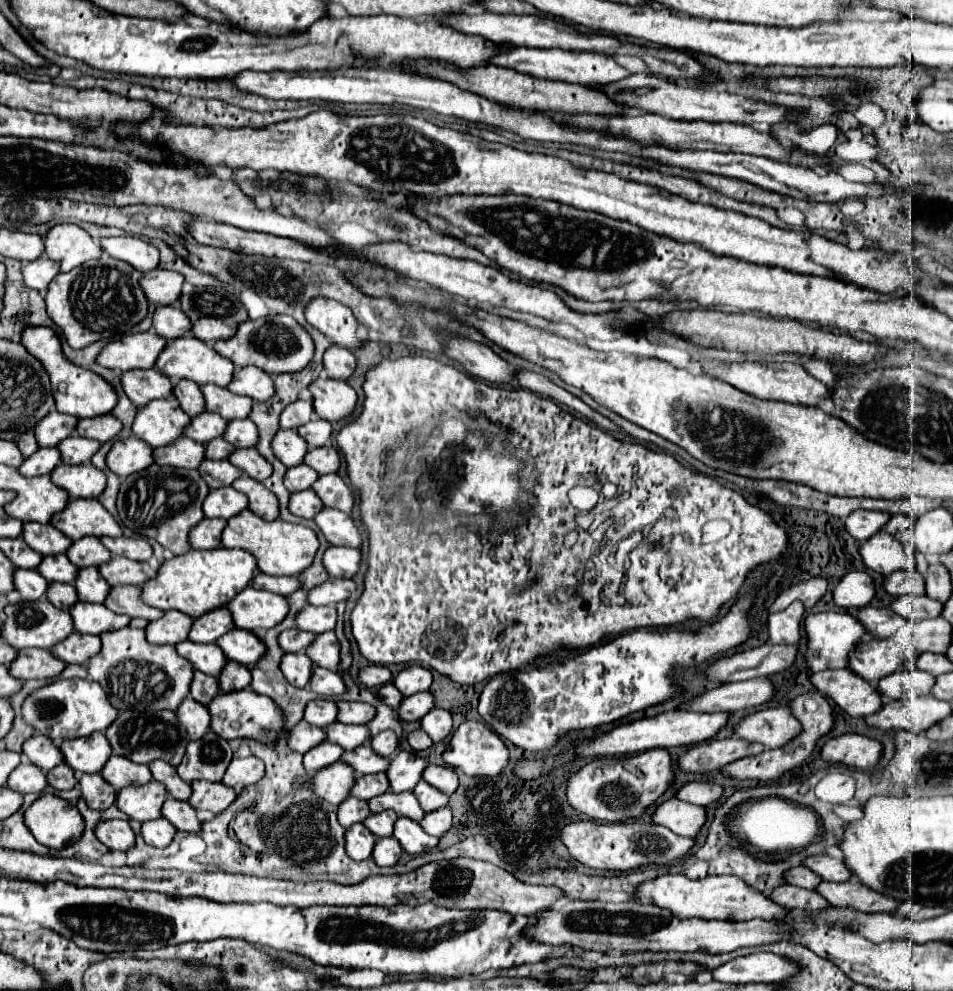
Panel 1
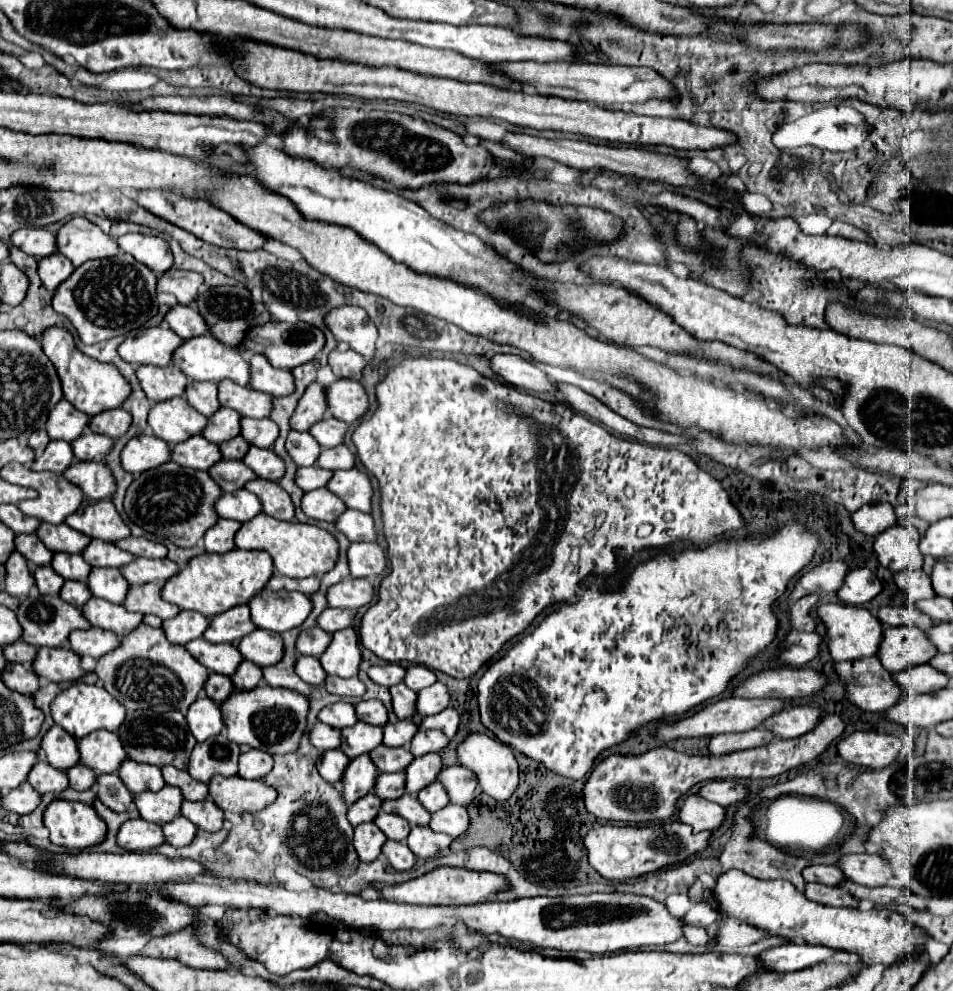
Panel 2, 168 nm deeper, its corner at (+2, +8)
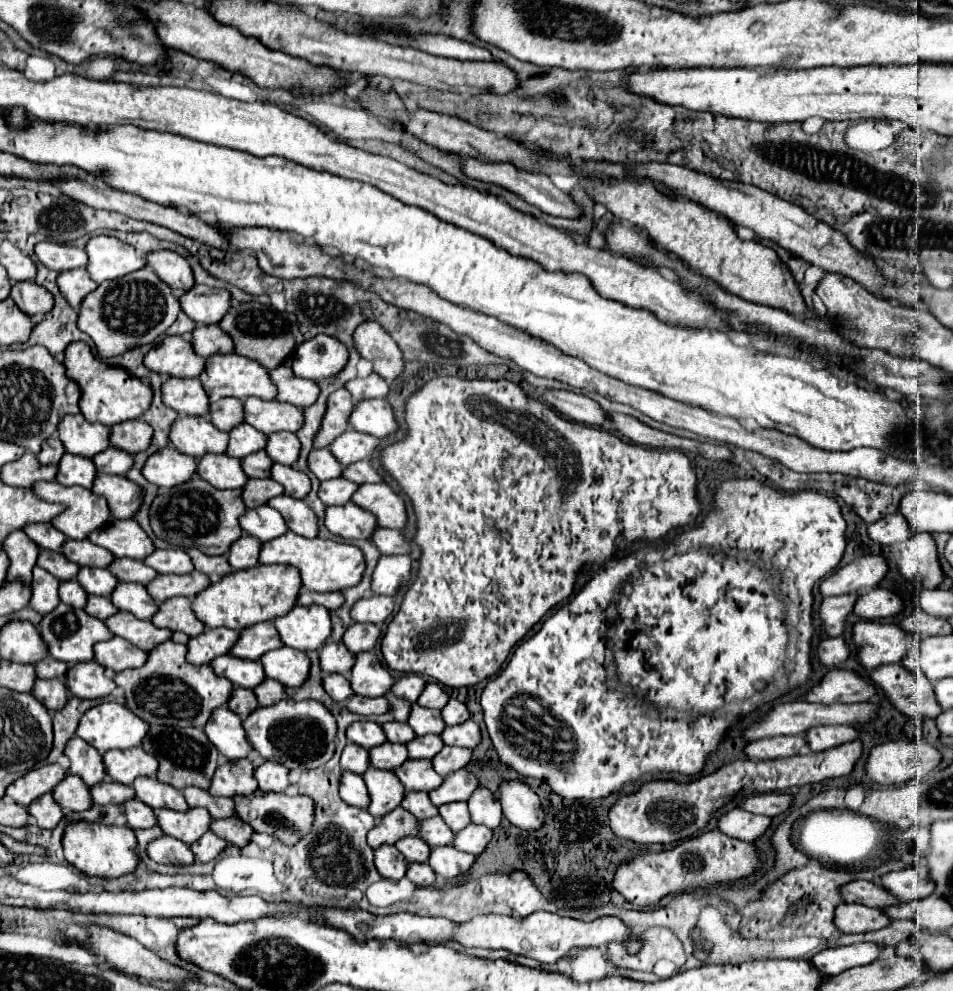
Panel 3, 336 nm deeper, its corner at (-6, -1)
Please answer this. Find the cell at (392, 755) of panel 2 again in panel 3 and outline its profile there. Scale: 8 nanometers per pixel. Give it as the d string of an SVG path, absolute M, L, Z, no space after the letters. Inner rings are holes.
M408 760L394 772L404 784L406 792L430 792L444 782L444 778L434 772L430 760Z

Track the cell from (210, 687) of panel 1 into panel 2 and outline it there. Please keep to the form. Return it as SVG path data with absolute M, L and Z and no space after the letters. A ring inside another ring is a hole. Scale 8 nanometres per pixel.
M210 673L206 683L204 683L204 693L208 697L212 697L212 701L216 701L216 703L224 701L232 691L234 691L234 685L232 685L230 677L226 677L226 675Z

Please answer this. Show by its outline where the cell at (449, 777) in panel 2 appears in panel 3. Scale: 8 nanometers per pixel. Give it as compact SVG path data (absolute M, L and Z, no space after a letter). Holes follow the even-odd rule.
M476 788L476 792L472 794L472 798L468 800L470 806L470 814L472 814L472 822L476 824L484 824L488 828L498 828L502 822L502 806L500 800L486 788Z

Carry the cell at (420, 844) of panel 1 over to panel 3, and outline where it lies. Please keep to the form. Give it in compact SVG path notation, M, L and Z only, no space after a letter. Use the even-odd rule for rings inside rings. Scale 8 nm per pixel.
M442 846L442 848L432 848L428 864L434 868L434 872L446 880L452 880L460 874L466 874L472 864L476 862L474 854L460 852L454 846Z

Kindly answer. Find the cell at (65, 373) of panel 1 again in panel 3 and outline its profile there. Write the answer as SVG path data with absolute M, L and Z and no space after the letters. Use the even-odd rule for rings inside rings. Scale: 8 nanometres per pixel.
M72 342L66 348L66 370L68 376L80 384L82 398L80 398L80 410L88 422L100 422L104 426L114 426L124 420L140 418L152 404L152 388L150 384L144 384L140 378L132 376L124 368L110 366L102 360L98 360L90 346L84 342Z

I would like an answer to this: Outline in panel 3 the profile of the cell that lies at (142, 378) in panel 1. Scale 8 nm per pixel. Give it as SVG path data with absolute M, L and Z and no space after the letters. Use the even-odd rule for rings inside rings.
M170 378L162 384L162 400L166 406L176 408L180 416L204 416L210 406L210 398L200 388L198 378Z

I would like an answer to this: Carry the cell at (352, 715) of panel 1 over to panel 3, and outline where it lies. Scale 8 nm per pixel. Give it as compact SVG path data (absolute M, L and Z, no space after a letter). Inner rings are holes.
M386 722L386 724L382 724L382 728L384 728L384 734L388 736L390 742L408 744L410 740L416 738L412 728L408 724L402 724L402 722Z

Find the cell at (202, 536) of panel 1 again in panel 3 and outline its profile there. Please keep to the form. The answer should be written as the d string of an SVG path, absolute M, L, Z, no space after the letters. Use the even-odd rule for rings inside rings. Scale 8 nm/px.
M244 534L230 548L230 554L228 554L230 566L234 570L244 570L244 568L256 566L258 564L258 556L260 556L260 548L262 548L260 540L256 540L250 534Z

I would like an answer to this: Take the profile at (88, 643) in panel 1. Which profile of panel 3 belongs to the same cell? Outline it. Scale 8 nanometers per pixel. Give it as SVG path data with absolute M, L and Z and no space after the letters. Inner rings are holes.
M114 636L108 642L98 642L94 646L94 654L98 664L114 672L122 672L126 668L140 668L146 664L146 658L148 658L144 650L136 648L134 644L118 636Z

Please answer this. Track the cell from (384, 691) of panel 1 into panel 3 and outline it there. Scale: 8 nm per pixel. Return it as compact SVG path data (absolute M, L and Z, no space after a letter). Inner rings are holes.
M412 704L412 714L408 724L414 728L416 736L426 736L426 734L440 734L446 724L440 716L438 710L430 710L430 708L420 708L418 704Z

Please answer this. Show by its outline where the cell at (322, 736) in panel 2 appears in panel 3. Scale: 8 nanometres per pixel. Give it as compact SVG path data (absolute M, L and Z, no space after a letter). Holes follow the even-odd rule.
M348 742L344 752L342 752L342 770L344 772L354 772L354 774L364 774L368 768L370 768L368 750L360 748L358 744Z

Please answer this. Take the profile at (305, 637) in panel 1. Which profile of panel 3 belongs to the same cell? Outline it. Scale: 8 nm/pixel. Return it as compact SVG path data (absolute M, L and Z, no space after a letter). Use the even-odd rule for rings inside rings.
M328 642L320 650L320 666L326 674L344 674L344 676L348 676L348 672L352 670L354 658L356 656L352 652L348 652L348 648L342 642Z

